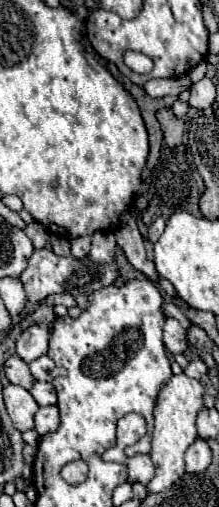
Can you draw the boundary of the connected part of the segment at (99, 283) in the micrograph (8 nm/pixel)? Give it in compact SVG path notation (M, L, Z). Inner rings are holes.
M99 233L95 235L95 261L85 257L85 259L75 259L75 257L59 257L49 249L35 251L33 257L29 259L29 267L21 275L21 283L27 295L27 301L31 303L41 303L45 297L55 295L55 293L67 293L67 295L89 295L97 289L103 289L111 285L119 277L117 273L117 263L115 263L115 235L113 233Z

